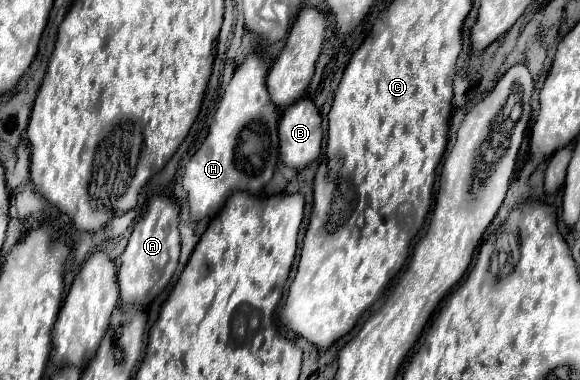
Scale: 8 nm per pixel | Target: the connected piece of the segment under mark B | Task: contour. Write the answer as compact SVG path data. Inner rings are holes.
M302 98L284 110L280 124L278 124L278 140L280 140L280 160L290 168L304 168L320 156L320 152L322 152L322 118L312 100Z

